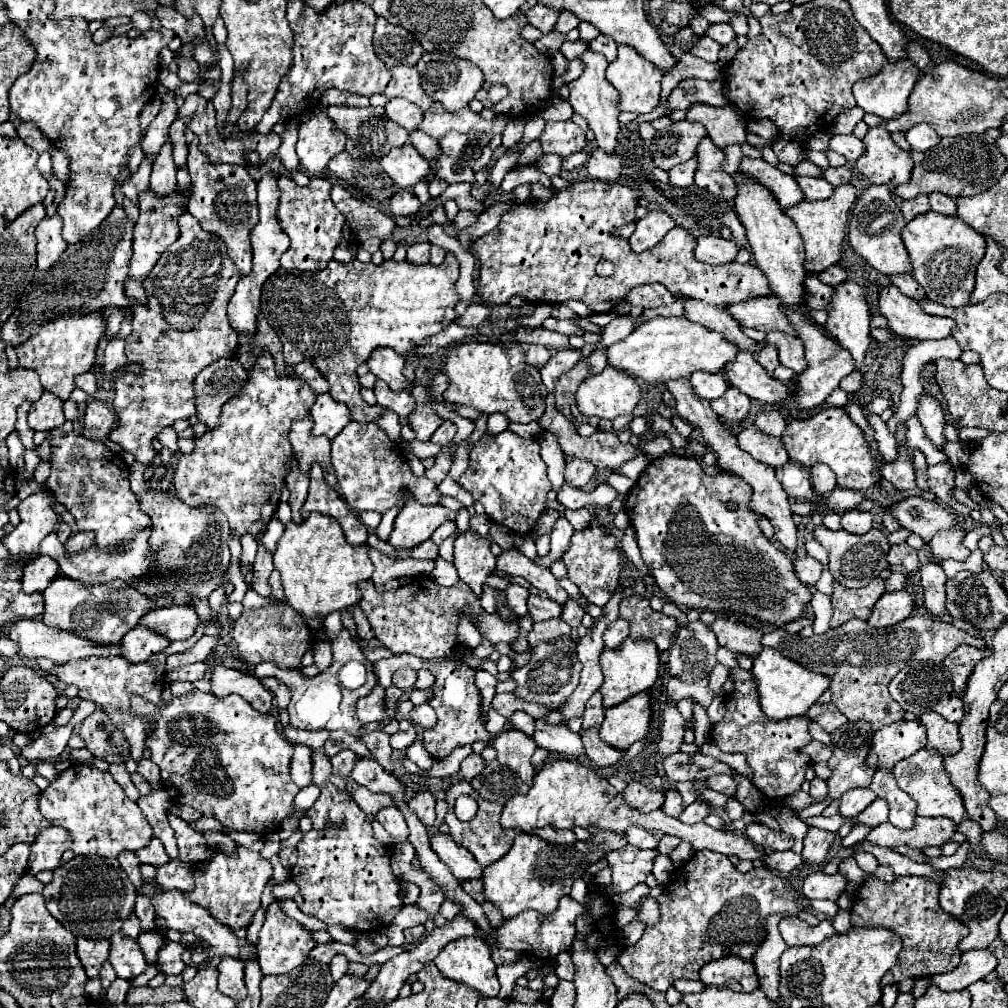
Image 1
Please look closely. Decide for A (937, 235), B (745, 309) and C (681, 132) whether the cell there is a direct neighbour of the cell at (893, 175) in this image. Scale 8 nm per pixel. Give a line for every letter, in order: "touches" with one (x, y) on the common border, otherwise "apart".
A: apart
B: apart
C: apart

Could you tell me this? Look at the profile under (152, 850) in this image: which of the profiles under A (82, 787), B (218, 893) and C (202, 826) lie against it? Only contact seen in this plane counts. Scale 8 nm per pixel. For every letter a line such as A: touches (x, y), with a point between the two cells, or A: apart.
A: touches (144, 845)
B: apart
C: apart

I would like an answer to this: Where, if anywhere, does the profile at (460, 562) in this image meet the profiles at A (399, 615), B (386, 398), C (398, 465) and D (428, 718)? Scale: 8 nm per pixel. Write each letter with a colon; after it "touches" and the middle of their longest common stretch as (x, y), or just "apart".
A: touches (469, 588)
B: apart
C: apart
D: apart

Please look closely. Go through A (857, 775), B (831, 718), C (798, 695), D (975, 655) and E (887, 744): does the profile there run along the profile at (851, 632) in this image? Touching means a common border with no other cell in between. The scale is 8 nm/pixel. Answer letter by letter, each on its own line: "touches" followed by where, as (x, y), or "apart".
A: touches (865, 721)
B: touches (840, 710)
C: touches (799, 663)
D: touches (962, 645)
E: touches (889, 724)

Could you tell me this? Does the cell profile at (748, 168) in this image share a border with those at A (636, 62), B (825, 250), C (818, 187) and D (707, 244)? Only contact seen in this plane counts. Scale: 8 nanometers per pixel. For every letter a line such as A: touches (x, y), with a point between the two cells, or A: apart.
A: apart
B: touches (793, 205)
C: touches (799, 188)
D: apart

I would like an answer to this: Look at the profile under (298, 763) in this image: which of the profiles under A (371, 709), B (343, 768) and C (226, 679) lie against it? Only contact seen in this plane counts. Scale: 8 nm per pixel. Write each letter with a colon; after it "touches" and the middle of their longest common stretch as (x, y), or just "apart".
A: apart
B: apart
C: apart

